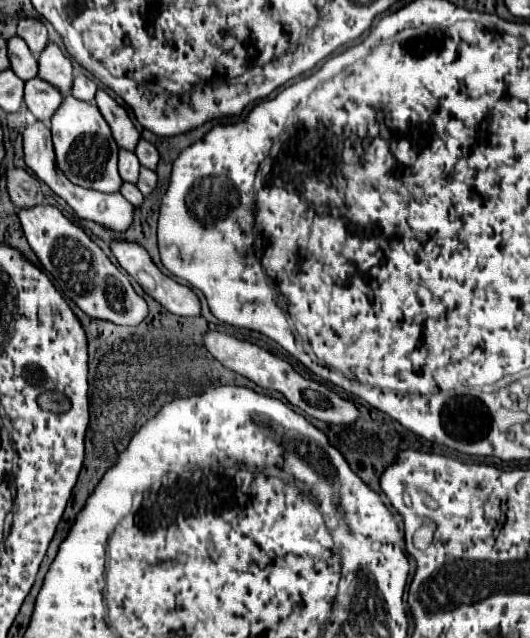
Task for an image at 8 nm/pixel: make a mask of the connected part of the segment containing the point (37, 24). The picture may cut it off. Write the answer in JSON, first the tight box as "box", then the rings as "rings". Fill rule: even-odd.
{"box":[18,19,48,57],"rings":[[[22,19],[18,23],[18,35],[28,43],[30,51],[38,57],[44,47],[48,45],[48,35],[46,35],[46,27],[40,19]]]}

